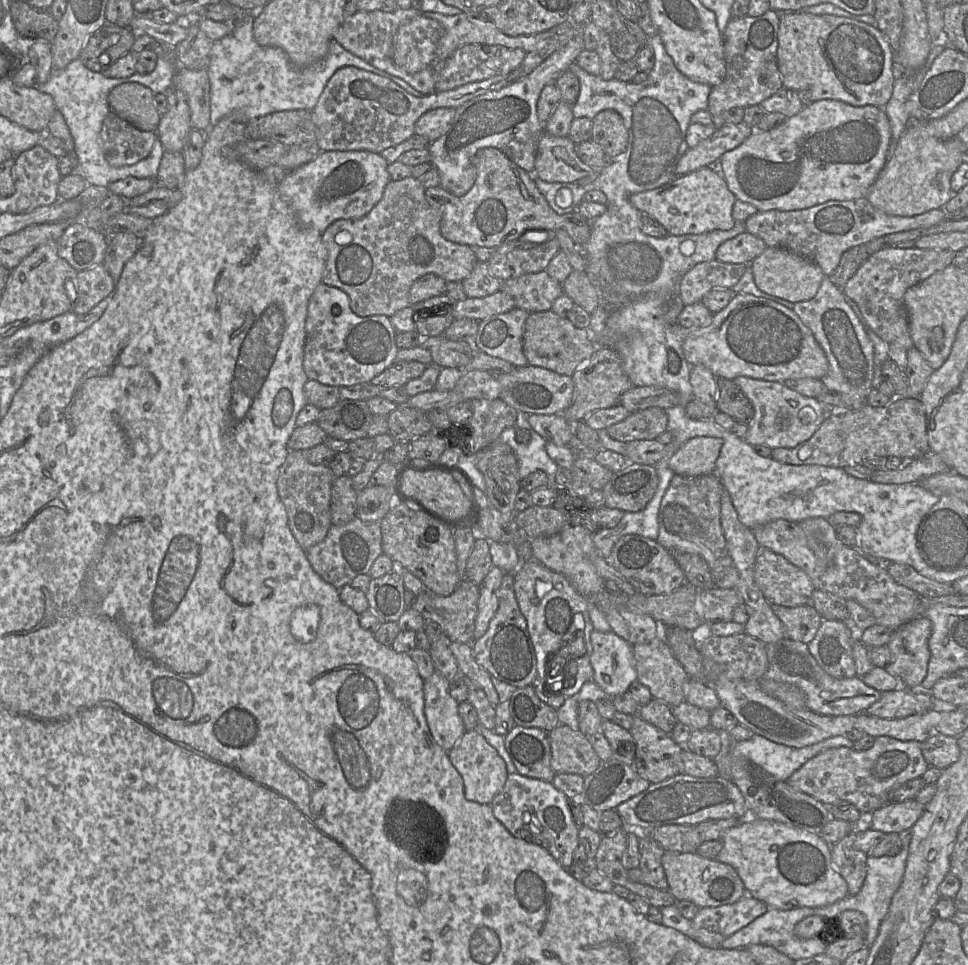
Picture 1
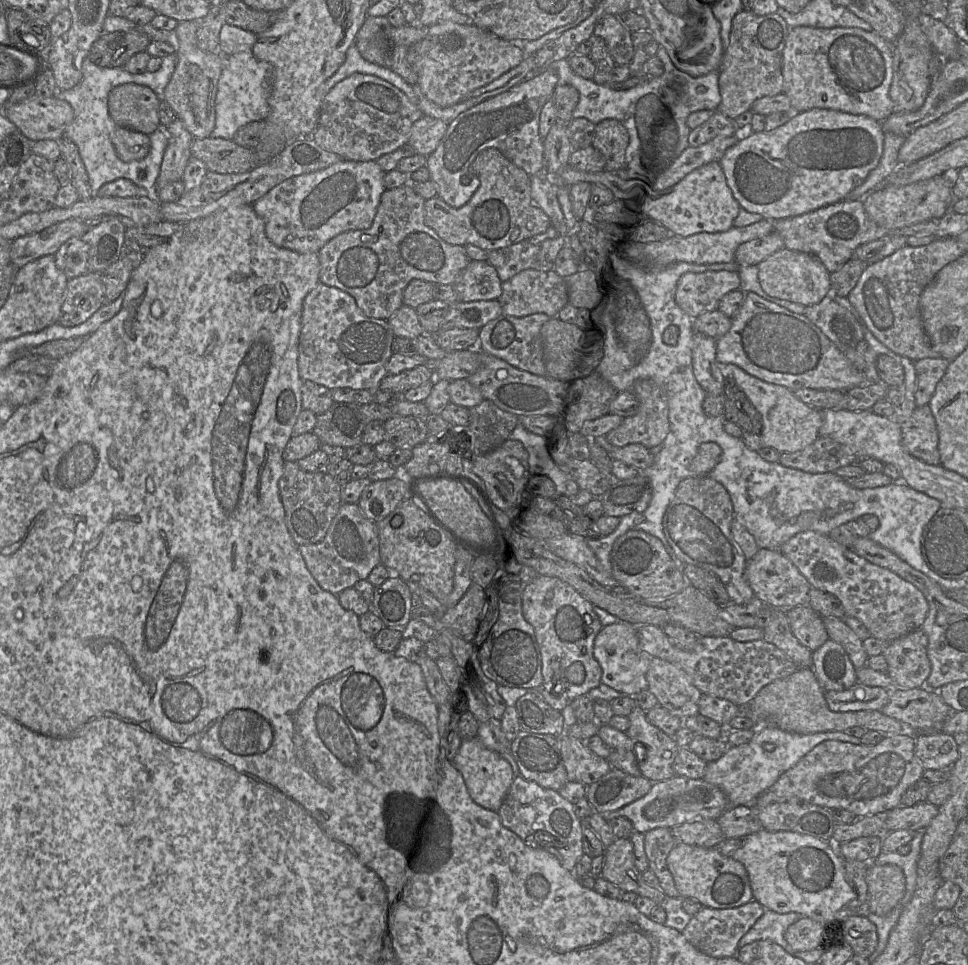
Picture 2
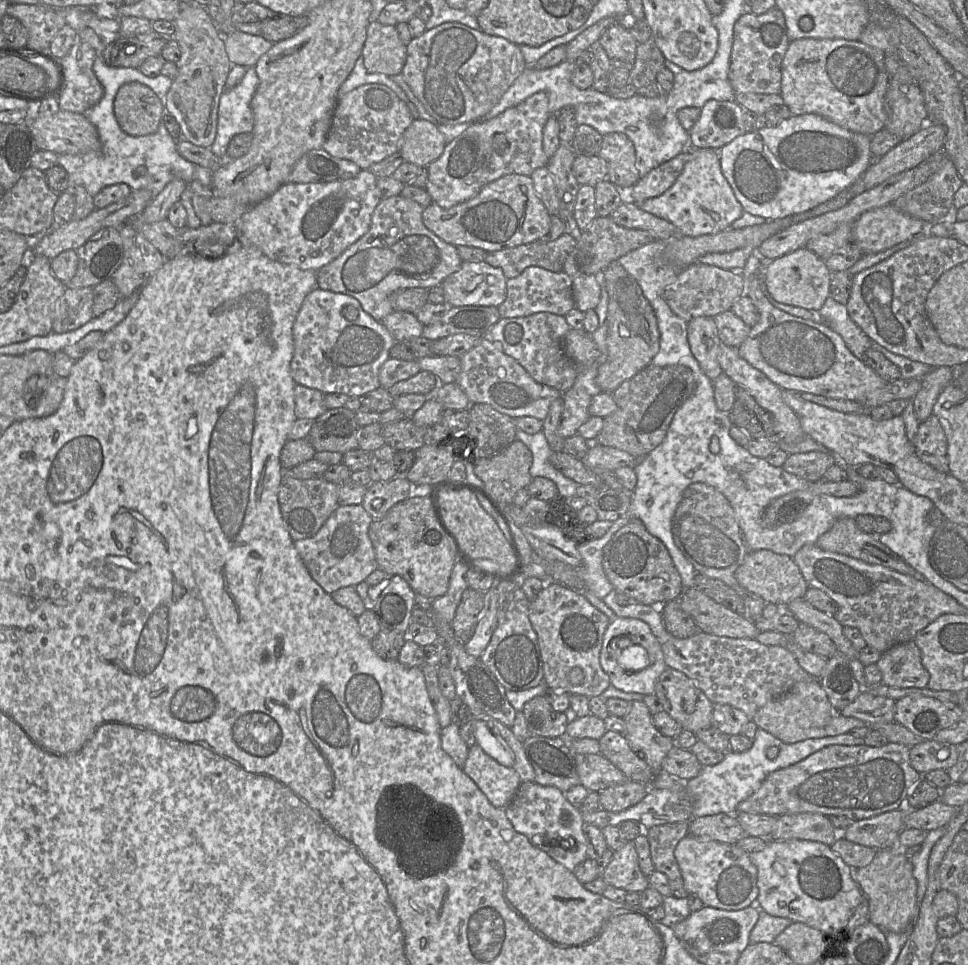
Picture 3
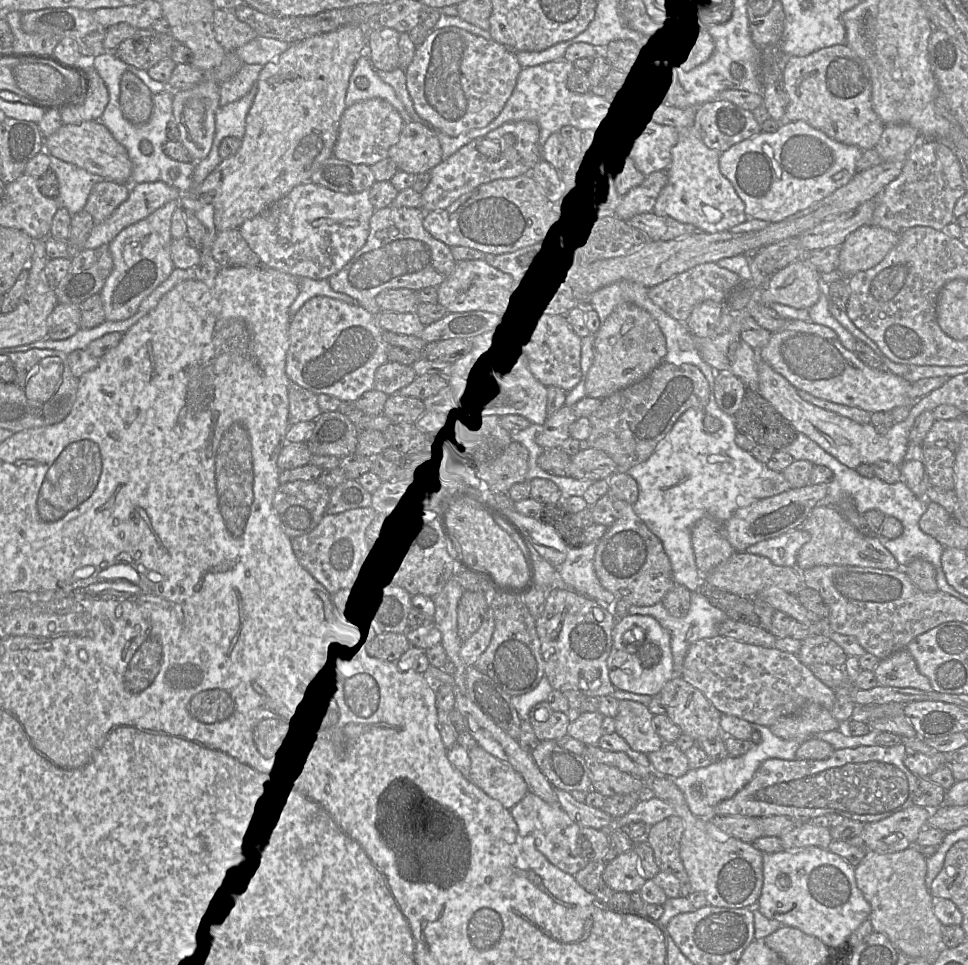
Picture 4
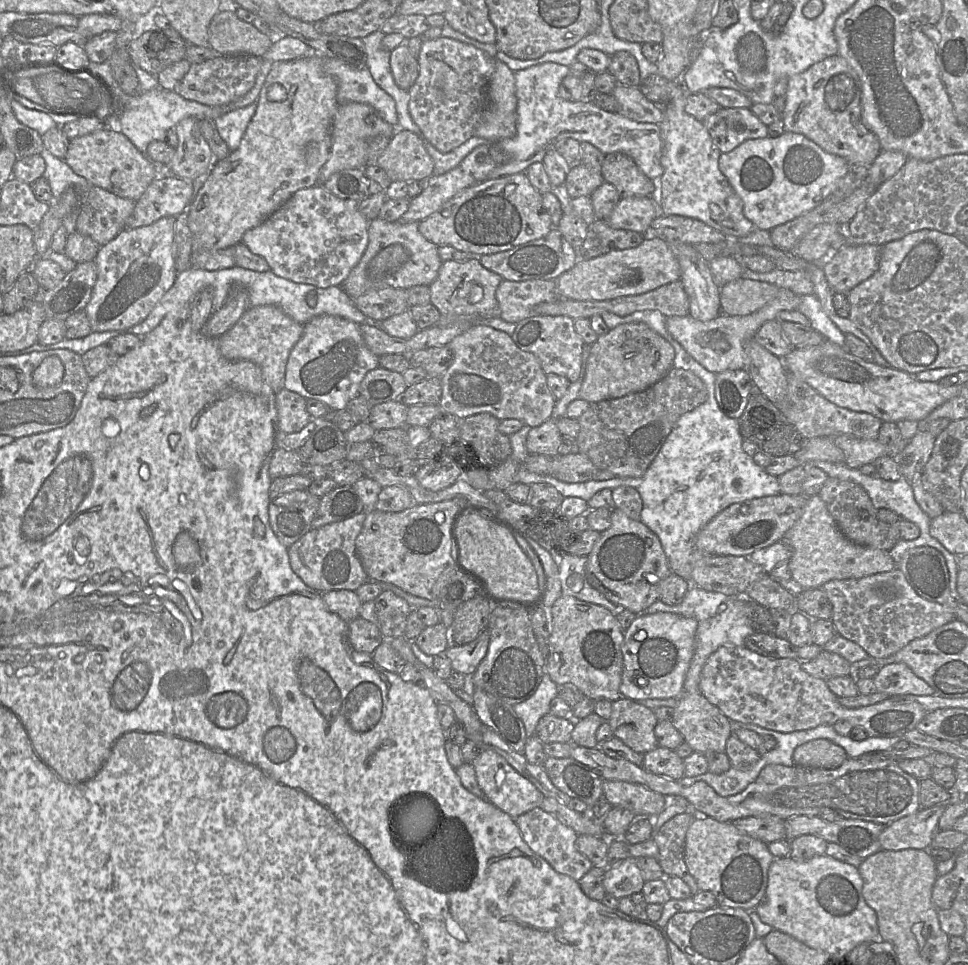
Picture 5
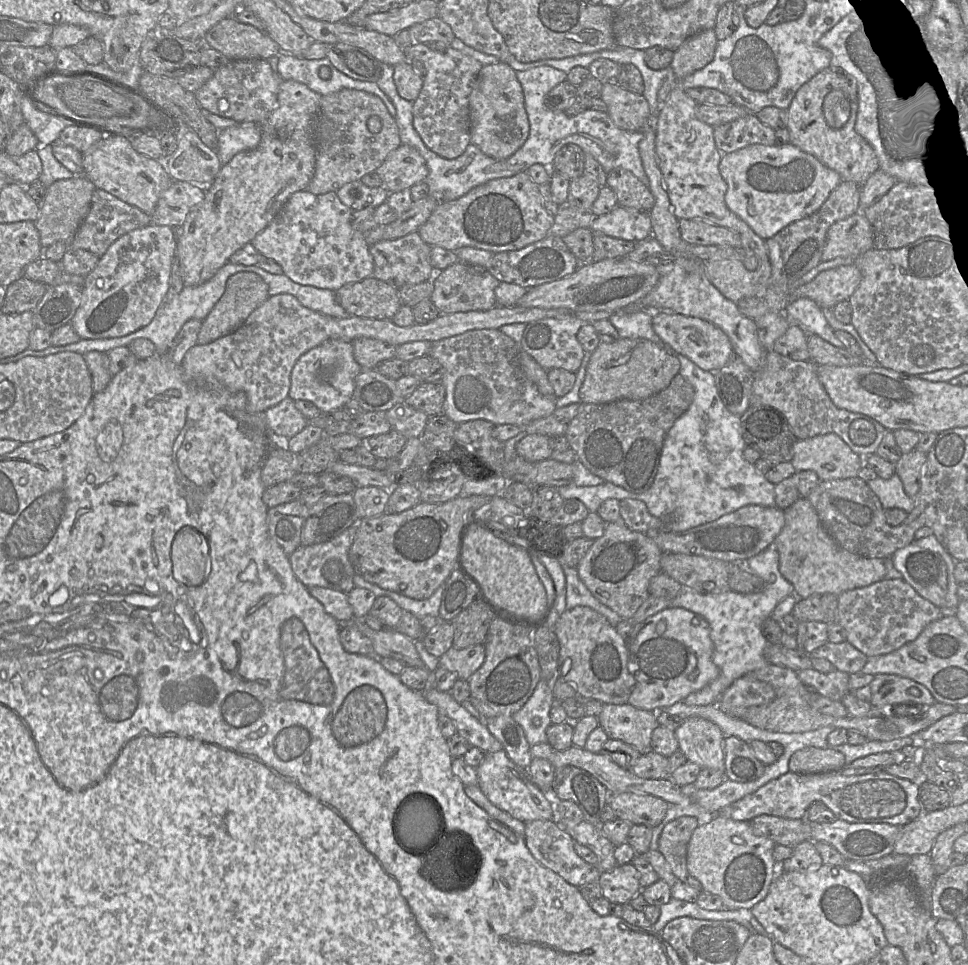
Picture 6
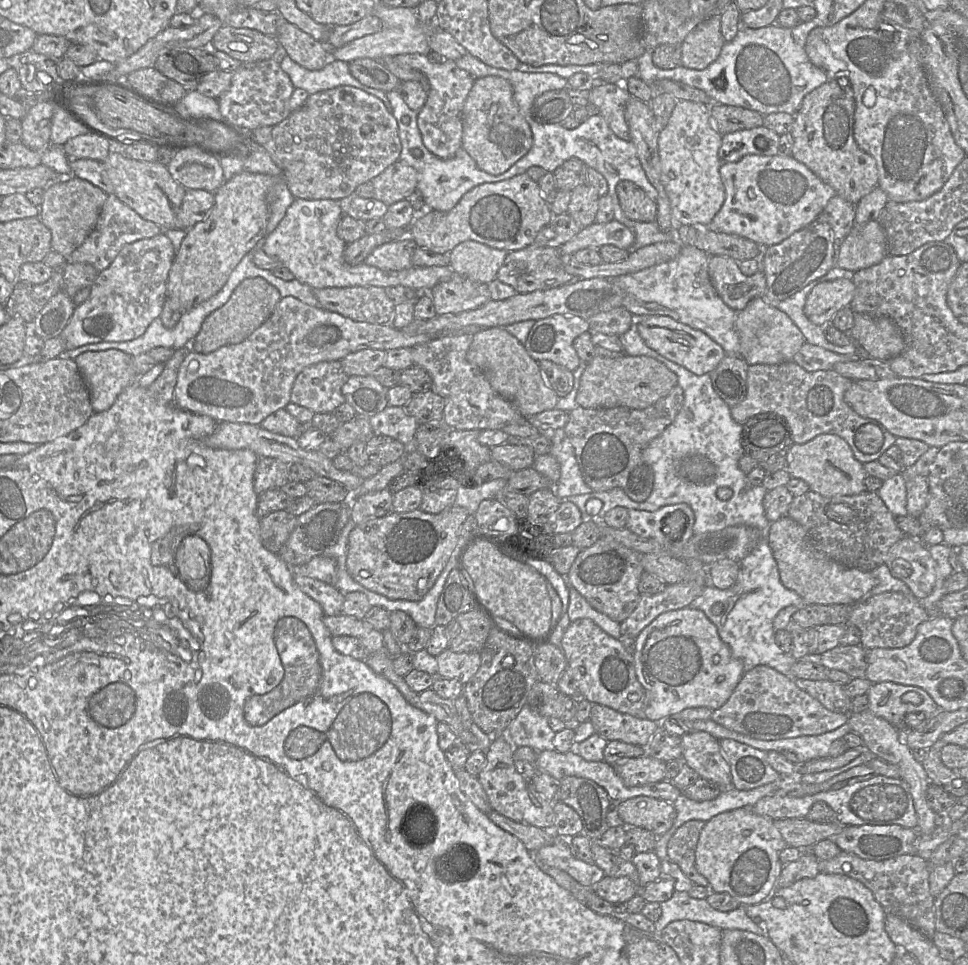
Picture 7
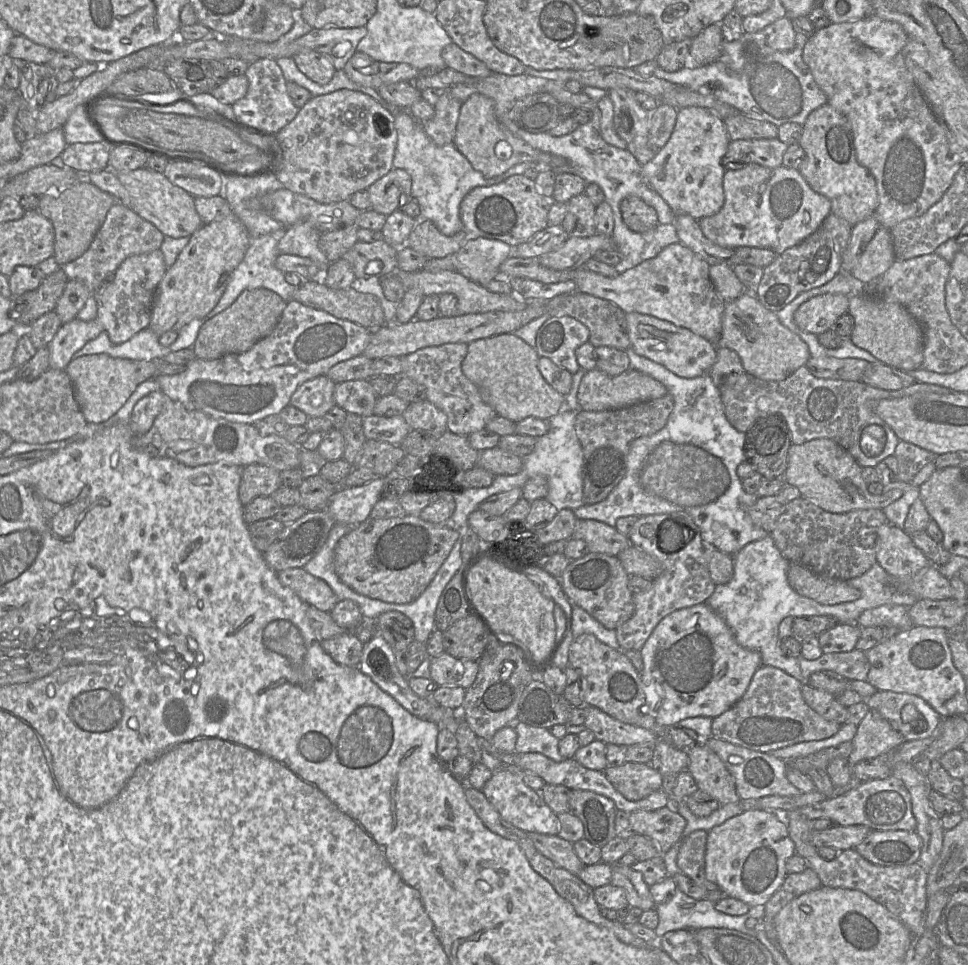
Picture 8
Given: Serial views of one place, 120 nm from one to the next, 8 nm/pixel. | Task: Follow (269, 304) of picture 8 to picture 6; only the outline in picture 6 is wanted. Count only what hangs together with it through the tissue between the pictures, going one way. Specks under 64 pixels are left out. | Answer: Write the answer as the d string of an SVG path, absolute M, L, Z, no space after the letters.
M242 272L231 276L226 282L224 294L203 320L197 343L208 344L238 329L270 297L268 289L267 283L256 273Z

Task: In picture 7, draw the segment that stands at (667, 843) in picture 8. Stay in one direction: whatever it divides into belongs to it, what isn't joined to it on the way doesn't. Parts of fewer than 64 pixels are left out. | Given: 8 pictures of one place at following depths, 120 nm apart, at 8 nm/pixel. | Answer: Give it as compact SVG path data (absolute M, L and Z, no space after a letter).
M637 796L613 803L616 804L626 828L644 828L657 837L672 827L677 815L672 803L648 796Z

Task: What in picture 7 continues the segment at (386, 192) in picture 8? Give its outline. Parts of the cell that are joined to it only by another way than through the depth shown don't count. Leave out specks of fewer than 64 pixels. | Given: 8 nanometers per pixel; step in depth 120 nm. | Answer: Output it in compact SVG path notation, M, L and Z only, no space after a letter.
M400 160L388 166L382 173L373 178L374 198L390 206L407 199L417 187L417 171Z

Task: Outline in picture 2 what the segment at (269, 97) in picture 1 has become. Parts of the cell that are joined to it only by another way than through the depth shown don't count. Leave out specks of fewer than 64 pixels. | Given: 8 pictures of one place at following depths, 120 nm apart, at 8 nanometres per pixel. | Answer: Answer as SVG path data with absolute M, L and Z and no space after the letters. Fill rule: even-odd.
M352 44L348 48L345 60L339 69L321 85L321 98L324 98L330 89L338 82L353 73L369 74L386 80L401 90L409 98L410 102L418 107L418 96L412 85L408 84L401 76L388 67L379 66L366 61L361 56L355 44ZM252 50L224 57L225 66L218 80L215 97L215 127L210 137L233 139L241 127L268 117L272 65L256 59Z

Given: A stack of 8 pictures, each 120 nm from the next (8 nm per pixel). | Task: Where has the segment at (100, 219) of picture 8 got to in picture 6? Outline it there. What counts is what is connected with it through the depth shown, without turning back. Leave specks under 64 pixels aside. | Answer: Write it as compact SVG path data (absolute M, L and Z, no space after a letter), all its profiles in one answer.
M85 176L58 180L47 187L39 216L34 222L43 250L57 241L71 241L90 210L92 195L96 189L94 183Z

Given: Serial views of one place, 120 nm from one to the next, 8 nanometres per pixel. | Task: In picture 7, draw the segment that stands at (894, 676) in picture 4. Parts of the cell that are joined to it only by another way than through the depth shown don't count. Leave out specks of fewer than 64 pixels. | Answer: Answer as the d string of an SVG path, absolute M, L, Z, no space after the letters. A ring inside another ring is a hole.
M880 682L872 684L868 693L868 709L876 716L884 718L903 735L910 731L905 724L905 717L910 713L922 712L925 720L936 716L942 709L932 697L917 686L907 686L894 682ZM907 692L916 692L922 698L920 704L913 704L903 700Z

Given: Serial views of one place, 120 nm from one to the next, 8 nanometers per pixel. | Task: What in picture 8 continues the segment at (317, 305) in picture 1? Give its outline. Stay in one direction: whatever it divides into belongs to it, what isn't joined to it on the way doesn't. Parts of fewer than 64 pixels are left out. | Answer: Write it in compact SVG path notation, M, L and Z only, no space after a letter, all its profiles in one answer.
M326 375L303 382L292 394L290 405L309 417L323 417L334 405L336 383Z

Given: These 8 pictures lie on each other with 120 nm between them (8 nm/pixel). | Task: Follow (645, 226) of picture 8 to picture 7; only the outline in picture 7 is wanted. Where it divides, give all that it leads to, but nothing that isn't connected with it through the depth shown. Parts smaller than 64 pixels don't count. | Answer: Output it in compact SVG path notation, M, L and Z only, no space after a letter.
M620 181L616 186L616 193L620 208L628 219L637 222L650 222L656 219L657 203L632 181Z

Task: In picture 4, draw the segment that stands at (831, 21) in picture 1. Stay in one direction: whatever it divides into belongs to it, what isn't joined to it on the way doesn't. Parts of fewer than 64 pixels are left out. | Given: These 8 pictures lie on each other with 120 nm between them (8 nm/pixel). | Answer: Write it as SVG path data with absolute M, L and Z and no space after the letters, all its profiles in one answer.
M846 44L786 59L783 85L788 97L785 121L802 120L829 138L865 151L875 148L885 125L872 106L872 83L866 63Z

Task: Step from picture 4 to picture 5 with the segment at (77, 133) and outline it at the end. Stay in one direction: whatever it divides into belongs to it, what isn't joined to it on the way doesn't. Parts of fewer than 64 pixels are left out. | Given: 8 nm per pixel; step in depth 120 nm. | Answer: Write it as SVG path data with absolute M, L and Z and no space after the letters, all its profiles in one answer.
M115 124L71 139L64 161L76 174L86 178L92 186L134 201L137 201L157 179L152 161L141 153Z

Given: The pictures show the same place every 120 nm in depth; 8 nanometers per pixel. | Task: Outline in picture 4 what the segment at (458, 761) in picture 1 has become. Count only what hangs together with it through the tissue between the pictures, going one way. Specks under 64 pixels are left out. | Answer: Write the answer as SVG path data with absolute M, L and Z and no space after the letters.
M480 746L469 750L470 781L511 810L529 792L521 774Z

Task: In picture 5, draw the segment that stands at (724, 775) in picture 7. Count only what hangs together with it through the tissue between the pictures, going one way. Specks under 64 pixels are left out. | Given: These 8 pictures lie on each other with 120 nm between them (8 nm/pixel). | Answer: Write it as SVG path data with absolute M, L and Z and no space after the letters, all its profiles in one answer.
M682 692L673 709L671 721L694 752L726 751L732 722L701 692Z

